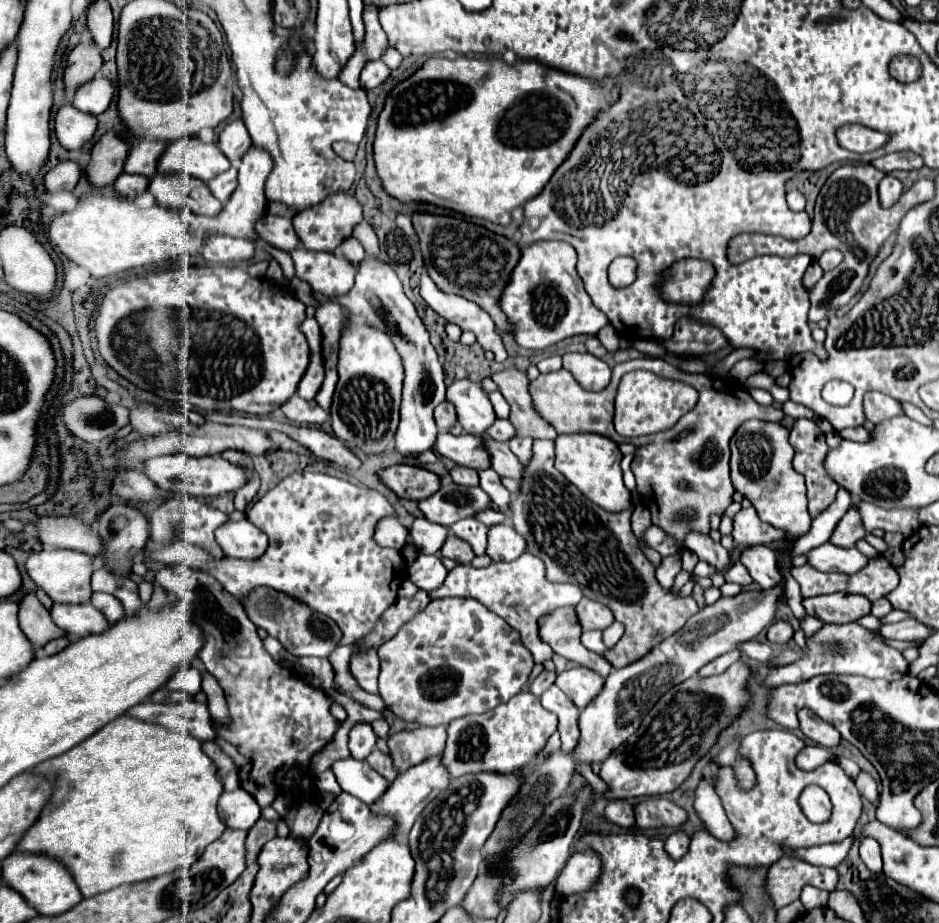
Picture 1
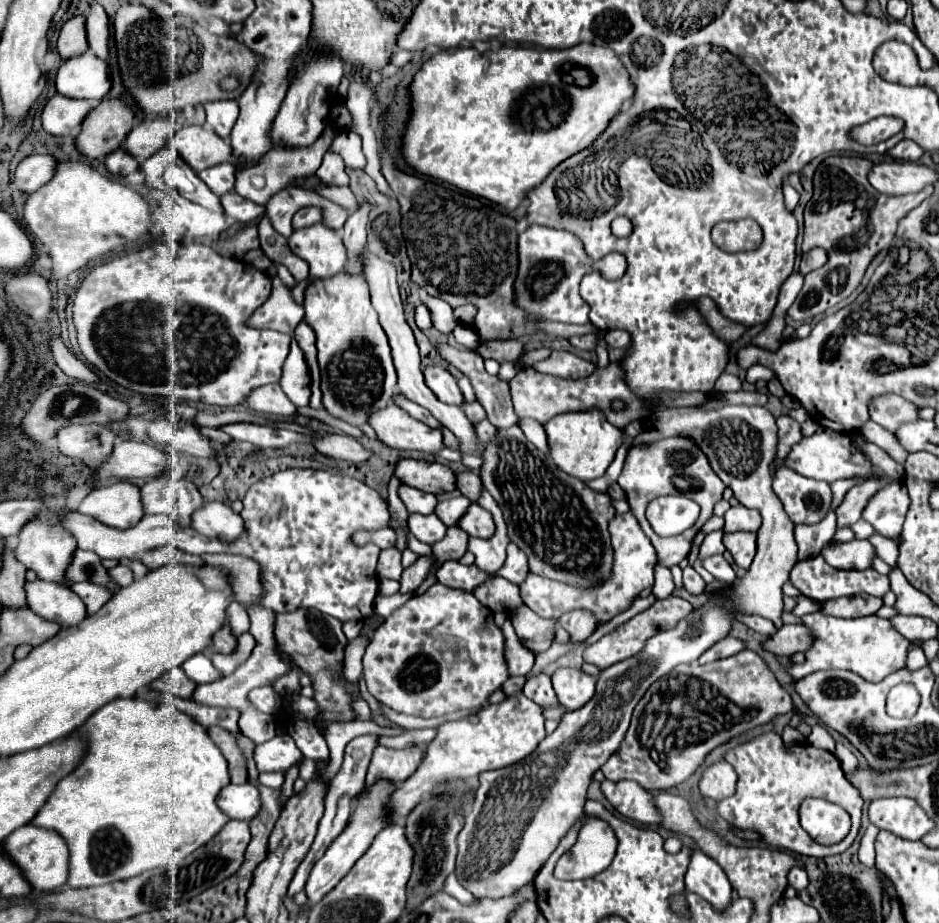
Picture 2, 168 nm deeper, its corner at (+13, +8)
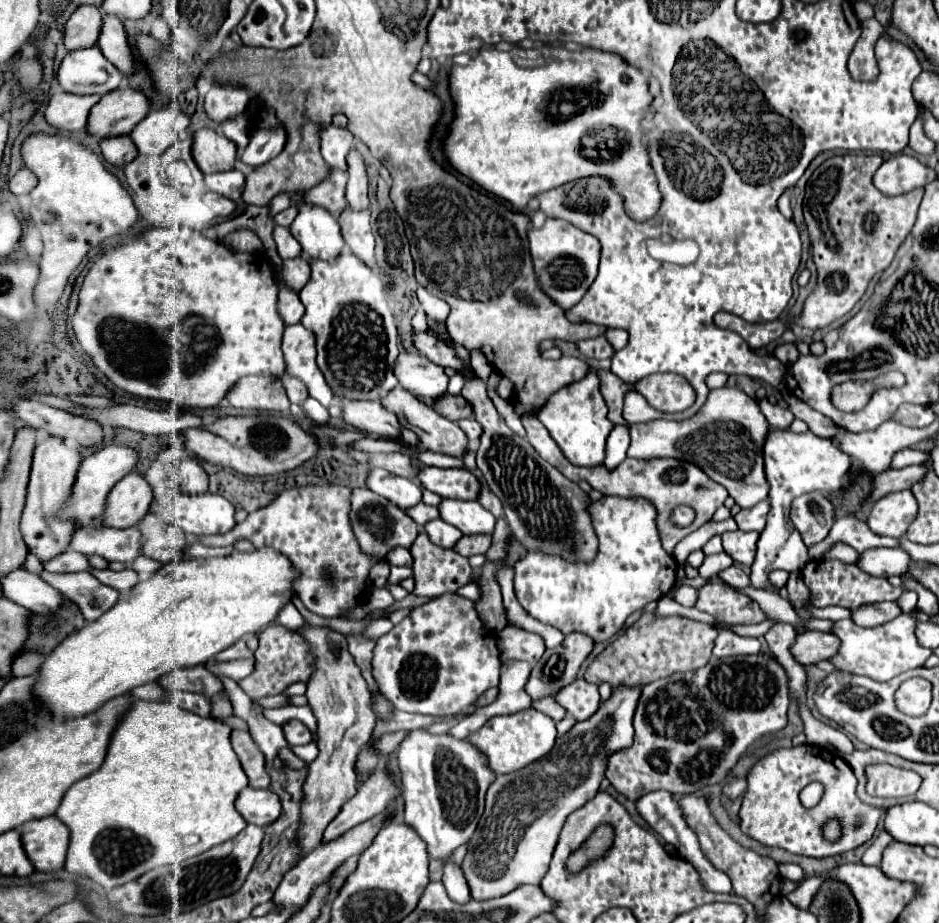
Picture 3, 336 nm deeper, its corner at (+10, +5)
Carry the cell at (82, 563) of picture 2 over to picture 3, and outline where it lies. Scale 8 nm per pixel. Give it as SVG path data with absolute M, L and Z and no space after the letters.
M67 550L59 556L55 556L53 560L49 560L47 564L43 564L47 572L87 572L91 570L91 564L89 564L89 556L87 554L81 554L81 552L75 552L75 550Z

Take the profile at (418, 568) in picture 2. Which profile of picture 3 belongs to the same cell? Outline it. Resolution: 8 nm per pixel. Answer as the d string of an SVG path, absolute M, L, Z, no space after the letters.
M419 532L417 540L411 546L411 556L413 556L413 578L415 578L415 596L425 596L425 598L435 598L449 592L457 592L463 584L471 580L471 566L469 560L459 556L455 550L445 550L437 548L435 544L429 542L425 532Z

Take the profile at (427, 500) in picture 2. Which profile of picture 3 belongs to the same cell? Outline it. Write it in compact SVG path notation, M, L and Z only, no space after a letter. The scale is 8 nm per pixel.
M371 468L367 476L367 488L377 492L379 496L391 500L403 510L409 510L411 506L419 504L423 498L421 486L409 478L399 478L387 470Z

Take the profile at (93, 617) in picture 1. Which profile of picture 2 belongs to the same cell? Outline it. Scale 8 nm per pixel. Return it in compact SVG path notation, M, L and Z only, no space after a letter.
M36 579L32 583L26 581L24 591L28 607L48 621L72 627L86 617L82 599L66 585Z

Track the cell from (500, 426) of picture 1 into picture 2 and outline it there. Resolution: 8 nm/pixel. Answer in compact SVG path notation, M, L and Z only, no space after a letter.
M474 401L474 403L464 403L464 405L462 405L462 409L464 409L466 417L470 417L470 421L472 421L472 423L478 423L478 421L482 421L482 417L486 417L486 413L484 413L482 405L478 405L476 401Z

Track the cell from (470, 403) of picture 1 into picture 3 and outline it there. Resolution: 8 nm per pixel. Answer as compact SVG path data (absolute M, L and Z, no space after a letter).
M411 352L399 354L395 364L395 376L403 388L425 398L443 396L449 384L449 376L441 366L429 362L421 354L411 354Z

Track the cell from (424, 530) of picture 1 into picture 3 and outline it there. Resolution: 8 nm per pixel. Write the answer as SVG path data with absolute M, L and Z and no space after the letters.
M431 520L423 526L423 530L429 536L429 540L441 548L453 548L453 544L463 536L457 528L445 524L443 520Z

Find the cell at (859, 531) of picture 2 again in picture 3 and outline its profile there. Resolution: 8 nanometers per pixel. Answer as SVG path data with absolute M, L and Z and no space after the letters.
M841 514L837 516L827 538L821 544L815 544L813 548L809 548L809 558L819 560L823 552L827 552L835 542L845 542L853 546L857 552L865 552L867 548L877 548L877 546L897 546L899 544L895 538L883 538L871 532L865 520L859 520L853 514Z

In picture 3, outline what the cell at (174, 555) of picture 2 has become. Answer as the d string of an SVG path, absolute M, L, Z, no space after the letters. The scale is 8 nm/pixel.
M149 512L137 526L145 536L141 554L161 564L177 560L187 546L187 538L181 528L177 528L175 524L165 524L157 514Z

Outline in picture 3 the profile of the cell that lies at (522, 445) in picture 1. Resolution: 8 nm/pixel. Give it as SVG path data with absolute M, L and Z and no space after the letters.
M467 418L467 420L461 420L461 422L459 422L459 428L461 428L461 430L467 434L467 438L469 438L469 442L471 442L471 444L479 442L483 428L481 428L481 424L479 424L475 418Z

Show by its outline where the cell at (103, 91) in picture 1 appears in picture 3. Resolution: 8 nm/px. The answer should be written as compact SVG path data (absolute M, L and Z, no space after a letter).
M97 46L69 52L57 72L57 80L71 94L107 94L121 86L123 74L101 54Z

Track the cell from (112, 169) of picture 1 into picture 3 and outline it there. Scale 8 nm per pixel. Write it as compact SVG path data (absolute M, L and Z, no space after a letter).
M117 88L105 94L87 120L87 132L99 140L127 136L149 112L149 100L131 88Z

